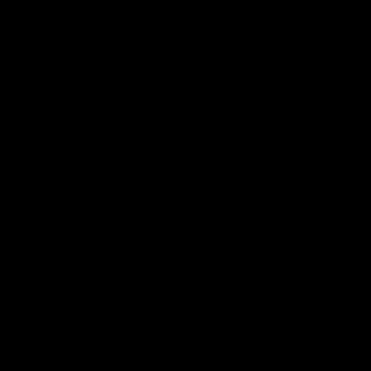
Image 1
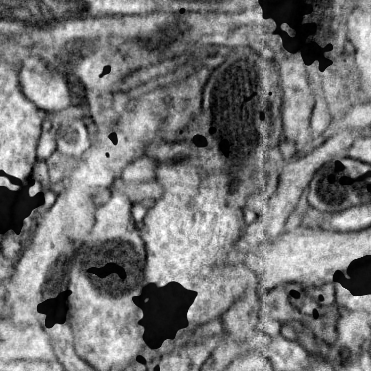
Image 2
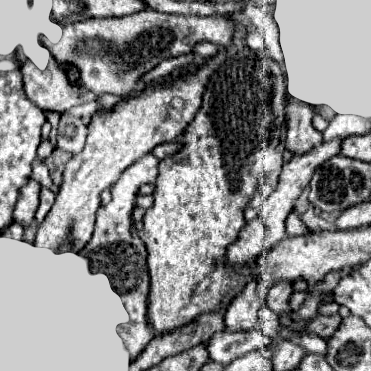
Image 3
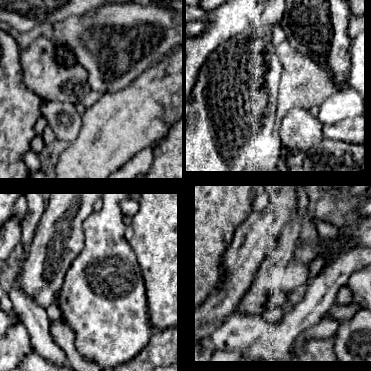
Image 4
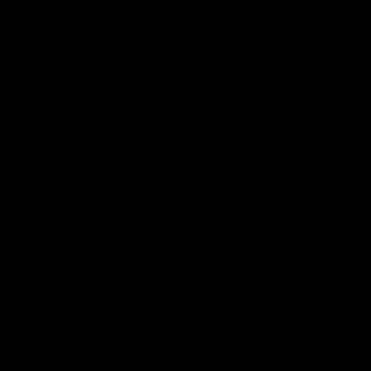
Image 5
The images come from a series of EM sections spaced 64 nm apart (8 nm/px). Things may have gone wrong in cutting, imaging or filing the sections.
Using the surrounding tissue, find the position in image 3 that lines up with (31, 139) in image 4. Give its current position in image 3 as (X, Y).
(35, 147)

